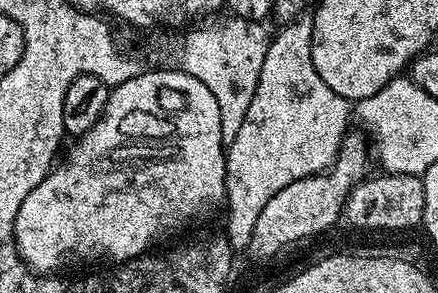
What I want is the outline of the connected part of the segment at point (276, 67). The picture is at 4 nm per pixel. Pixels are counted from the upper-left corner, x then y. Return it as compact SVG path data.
M312 19L291 20L282 28L285 29L269 41L263 70L259 70L259 86L255 86L251 106L247 106L247 118L243 118L235 142L227 145L225 153L225 204L229 217L223 235L237 254L248 249L263 206L283 186L332 168L351 126L350 101L335 94L315 70L311 58Z

